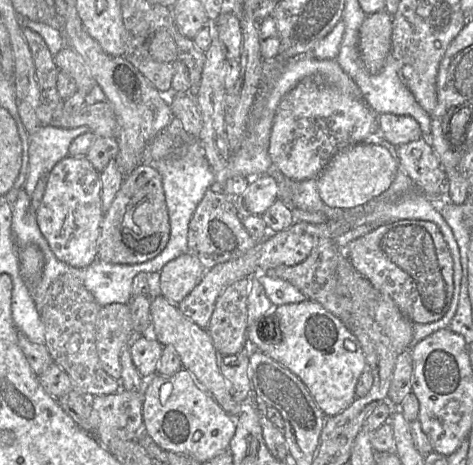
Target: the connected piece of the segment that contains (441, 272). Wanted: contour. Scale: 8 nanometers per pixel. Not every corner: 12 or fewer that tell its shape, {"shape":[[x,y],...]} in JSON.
{"shape":[[430,221],[351,241],[353,268],[413,323],[447,312],[453,260]]}

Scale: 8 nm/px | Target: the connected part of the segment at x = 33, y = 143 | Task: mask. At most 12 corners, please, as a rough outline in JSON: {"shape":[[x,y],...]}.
{"shape":[[40,126],[28,138],[31,198],[38,180],[91,129]]}

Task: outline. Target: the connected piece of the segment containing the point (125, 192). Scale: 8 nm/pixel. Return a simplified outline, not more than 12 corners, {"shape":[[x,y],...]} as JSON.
{"shape":[[141,164],[104,214],[98,259],[139,264],[168,244],[160,173]]}

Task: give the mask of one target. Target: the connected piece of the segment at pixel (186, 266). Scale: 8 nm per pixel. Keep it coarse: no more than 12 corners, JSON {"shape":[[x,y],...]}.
{"shape":[[189,252],[159,272],[162,295],[178,305],[206,271]]}

